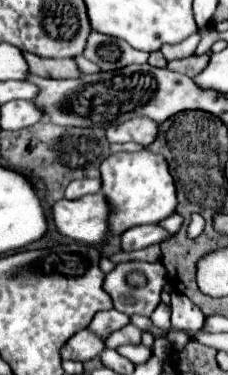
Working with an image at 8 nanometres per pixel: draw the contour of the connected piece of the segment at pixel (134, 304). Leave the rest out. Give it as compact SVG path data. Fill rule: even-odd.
M124 262L106 274L104 290L112 296L114 308L124 314L142 314L150 316L160 304L160 292L166 284L166 268L160 262ZM140 272L146 276L146 284L134 288L128 284L128 274Z

